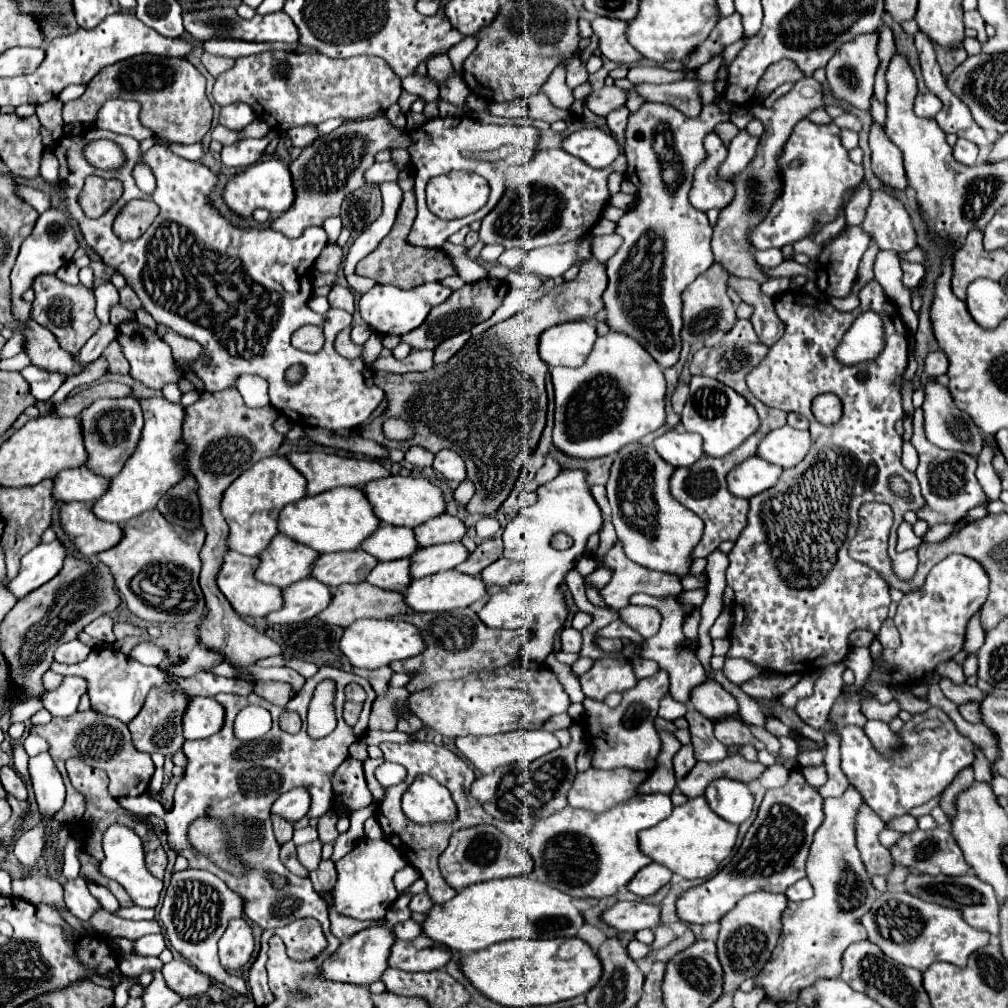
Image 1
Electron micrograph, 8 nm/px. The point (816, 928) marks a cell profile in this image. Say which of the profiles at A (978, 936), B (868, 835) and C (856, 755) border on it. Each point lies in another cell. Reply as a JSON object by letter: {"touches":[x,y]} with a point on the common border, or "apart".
{"A":{"touches":[864,915]},"B":{"touches":[856,842]},"C":{"touches":[859,792]}}

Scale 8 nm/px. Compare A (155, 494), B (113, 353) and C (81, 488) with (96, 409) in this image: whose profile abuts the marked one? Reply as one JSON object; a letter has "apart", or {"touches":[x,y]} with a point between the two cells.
{"A":{"touches":[138,441]},"B":"apart","C":{"touches":[97,472]}}

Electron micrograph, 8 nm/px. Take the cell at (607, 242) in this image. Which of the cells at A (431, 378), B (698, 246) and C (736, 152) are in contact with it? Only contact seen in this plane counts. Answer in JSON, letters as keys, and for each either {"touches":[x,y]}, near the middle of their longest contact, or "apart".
{"A":{"touches":[598,261]},"B":{"touches":[617,248]},"C":"apart"}

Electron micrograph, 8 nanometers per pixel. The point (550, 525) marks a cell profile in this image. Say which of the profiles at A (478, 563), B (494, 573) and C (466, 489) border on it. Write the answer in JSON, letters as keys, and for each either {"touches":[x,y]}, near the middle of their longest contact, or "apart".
{"A":{"touches":[503,548]},"B":{"touches":[508,558]},"C":"apart"}

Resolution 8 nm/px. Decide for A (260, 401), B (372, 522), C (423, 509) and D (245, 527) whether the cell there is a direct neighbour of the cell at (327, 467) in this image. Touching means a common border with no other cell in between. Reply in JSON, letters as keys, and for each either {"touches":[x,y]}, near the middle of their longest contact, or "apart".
{"A":"apart","B":{"touches":[333,488]},"C":{"touches":[376,479]},"D":{"touches":[298,471]}}

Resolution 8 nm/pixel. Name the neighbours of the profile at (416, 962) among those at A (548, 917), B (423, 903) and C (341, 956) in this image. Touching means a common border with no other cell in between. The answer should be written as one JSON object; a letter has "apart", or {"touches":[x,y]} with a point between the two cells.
{"A":{"touches":[438,943]},"B":"apart","C":{"touches":[390,952]}}

